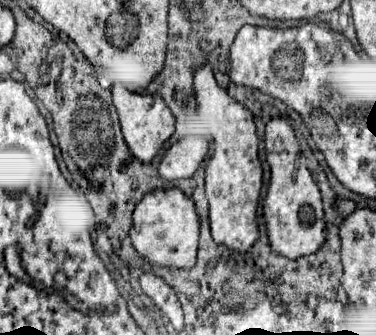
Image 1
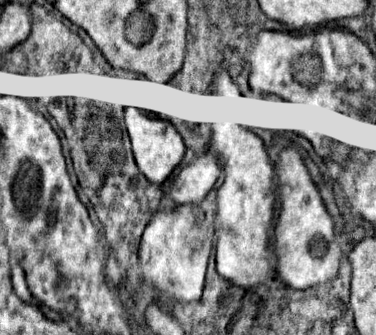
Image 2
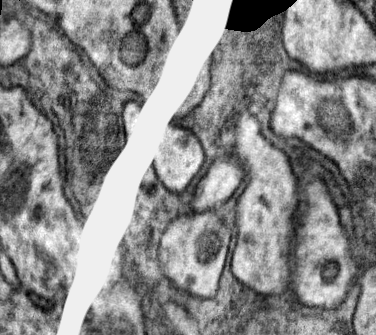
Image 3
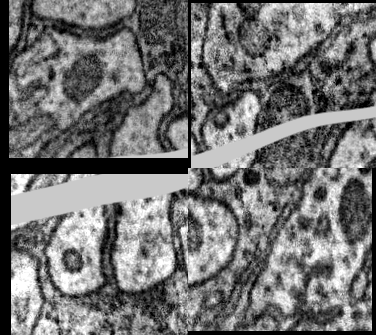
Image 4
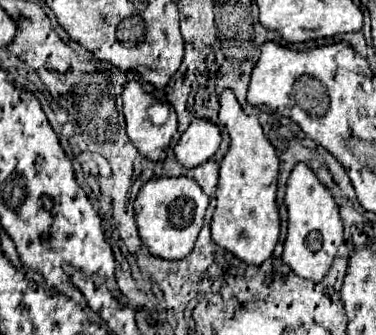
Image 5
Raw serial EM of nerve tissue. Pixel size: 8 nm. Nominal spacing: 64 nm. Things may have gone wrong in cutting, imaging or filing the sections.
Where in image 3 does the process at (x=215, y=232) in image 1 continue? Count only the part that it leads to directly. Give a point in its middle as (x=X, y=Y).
(x=267, y=208)

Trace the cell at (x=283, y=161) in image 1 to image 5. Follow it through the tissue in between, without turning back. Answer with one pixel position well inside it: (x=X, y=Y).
(x=315, y=229)

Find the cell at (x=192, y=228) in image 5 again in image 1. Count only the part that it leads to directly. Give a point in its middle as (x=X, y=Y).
(x=165, y=231)

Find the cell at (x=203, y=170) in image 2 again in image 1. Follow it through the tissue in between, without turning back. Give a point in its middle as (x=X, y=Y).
(x=181, y=162)

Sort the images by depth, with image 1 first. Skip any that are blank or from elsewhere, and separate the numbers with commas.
1, 2, 3, 4, 5

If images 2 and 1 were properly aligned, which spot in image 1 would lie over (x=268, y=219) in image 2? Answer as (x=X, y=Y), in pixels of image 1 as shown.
(x=259, y=188)

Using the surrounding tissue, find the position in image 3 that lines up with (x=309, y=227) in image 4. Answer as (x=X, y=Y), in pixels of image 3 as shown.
(x=54, y=216)

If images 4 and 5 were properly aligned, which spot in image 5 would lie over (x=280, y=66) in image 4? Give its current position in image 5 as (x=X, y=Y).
(x=104, y=56)

